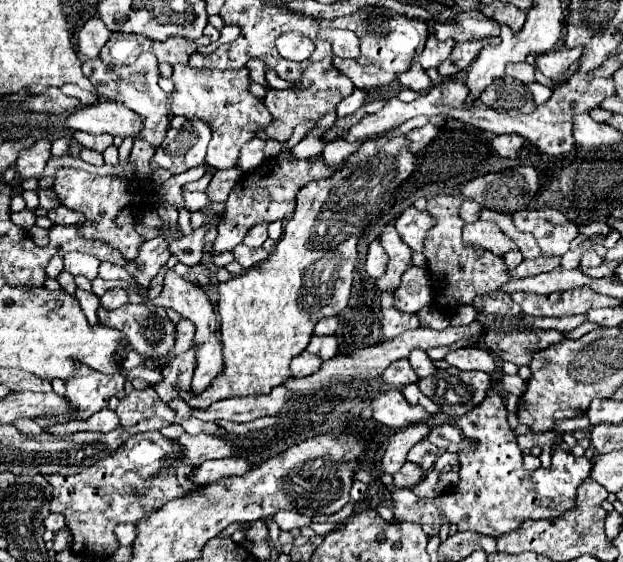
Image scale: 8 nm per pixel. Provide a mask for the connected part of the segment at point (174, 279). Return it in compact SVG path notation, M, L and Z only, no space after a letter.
M169 270L165 274L165 284L163 284L163 292L155 298L155 300L148 300L144 303L149 308L161 306L163 308L171 308L175 310L181 318L189 320L195 324L195 336L193 336L193 346L197 348L195 352L195 360L197 360L197 366L195 366L195 376L193 376L193 394L197 392L203 392L207 388L207 384L221 372L223 368L223 360L221 360L221 342L217 340L215 332L217 332L217 320L215 320L215 314L213 314L213 306L207 298L207 294L193 286L191 282L183 280L181 276L177 276L173 270Z

